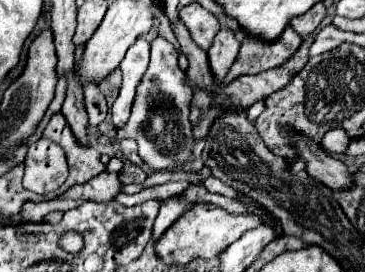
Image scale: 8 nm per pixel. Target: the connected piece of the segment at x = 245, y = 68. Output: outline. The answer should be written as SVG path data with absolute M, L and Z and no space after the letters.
M288 27L282 33L282 37L274 43L262 43L258 39L244 37L242 45L240 45L238 59L232 65L232 69L228 71L222 85L230 83L232 79L246 75L246 73L260 73L266 69L280 67L298 51L300 45L302 45L302 37L292 27Z

